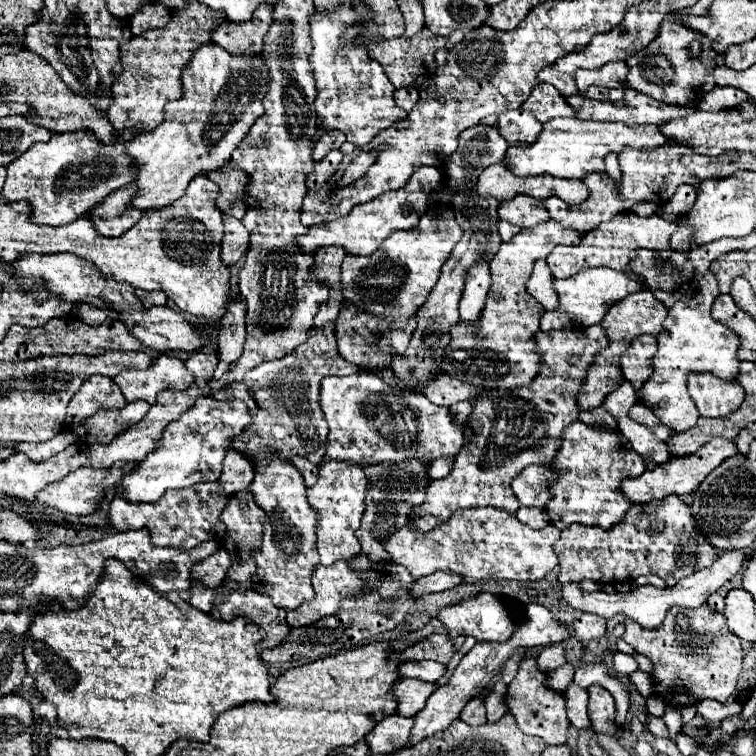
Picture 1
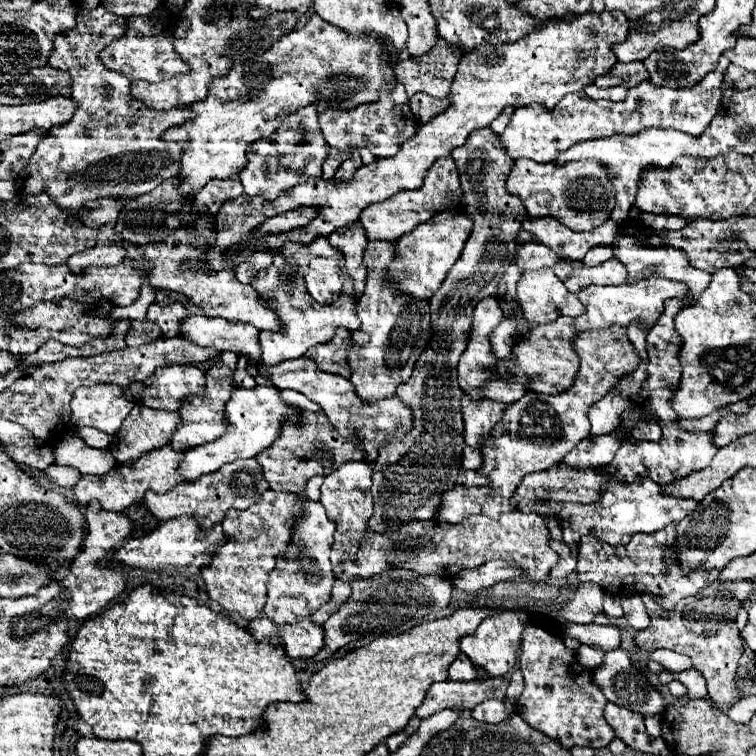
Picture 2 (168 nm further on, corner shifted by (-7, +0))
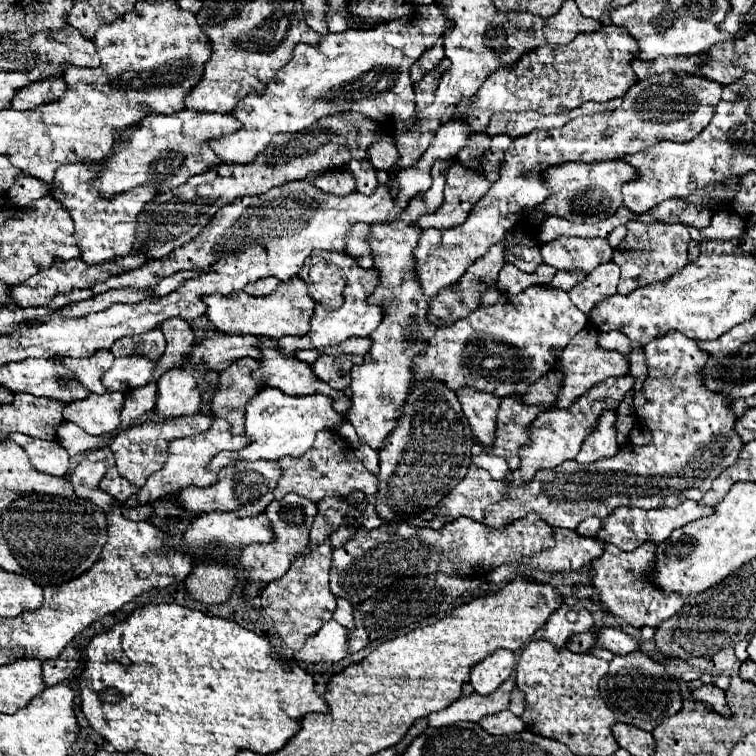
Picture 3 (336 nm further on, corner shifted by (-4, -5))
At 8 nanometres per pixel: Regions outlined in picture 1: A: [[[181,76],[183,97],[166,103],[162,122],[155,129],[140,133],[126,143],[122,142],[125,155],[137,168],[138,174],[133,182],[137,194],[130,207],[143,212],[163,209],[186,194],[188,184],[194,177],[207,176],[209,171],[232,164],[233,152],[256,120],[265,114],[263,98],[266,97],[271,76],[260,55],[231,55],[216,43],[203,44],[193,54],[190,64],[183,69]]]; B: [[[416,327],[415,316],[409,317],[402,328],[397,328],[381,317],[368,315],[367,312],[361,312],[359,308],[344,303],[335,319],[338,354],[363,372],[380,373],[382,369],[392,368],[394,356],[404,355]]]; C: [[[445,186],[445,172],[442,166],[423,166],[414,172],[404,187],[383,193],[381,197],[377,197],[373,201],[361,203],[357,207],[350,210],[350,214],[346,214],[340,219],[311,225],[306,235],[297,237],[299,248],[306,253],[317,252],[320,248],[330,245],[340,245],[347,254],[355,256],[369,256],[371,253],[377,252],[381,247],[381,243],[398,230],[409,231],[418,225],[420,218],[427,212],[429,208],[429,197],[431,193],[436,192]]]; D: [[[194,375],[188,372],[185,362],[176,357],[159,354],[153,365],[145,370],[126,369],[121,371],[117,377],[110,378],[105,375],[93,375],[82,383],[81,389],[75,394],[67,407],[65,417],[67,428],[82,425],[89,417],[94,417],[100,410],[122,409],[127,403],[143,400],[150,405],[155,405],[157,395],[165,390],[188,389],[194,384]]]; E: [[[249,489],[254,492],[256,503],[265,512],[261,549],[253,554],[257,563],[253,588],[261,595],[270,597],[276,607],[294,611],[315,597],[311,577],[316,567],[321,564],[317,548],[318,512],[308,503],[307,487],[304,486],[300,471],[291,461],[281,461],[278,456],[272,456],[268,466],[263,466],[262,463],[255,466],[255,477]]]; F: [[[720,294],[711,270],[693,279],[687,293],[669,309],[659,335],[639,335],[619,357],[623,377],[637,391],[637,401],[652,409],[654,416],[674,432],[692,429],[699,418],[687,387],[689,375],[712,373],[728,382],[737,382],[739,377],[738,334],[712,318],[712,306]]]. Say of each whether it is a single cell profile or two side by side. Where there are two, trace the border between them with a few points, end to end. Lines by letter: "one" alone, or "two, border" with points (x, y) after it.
A: one
B: one
C: one
D: two, border (113, 378), (112, 380), (121, 390), (127, 402)
E: one
F: two, border (657, 336), (657, 345), (651, 358), (650, 375), (638, 388), (638, 391)

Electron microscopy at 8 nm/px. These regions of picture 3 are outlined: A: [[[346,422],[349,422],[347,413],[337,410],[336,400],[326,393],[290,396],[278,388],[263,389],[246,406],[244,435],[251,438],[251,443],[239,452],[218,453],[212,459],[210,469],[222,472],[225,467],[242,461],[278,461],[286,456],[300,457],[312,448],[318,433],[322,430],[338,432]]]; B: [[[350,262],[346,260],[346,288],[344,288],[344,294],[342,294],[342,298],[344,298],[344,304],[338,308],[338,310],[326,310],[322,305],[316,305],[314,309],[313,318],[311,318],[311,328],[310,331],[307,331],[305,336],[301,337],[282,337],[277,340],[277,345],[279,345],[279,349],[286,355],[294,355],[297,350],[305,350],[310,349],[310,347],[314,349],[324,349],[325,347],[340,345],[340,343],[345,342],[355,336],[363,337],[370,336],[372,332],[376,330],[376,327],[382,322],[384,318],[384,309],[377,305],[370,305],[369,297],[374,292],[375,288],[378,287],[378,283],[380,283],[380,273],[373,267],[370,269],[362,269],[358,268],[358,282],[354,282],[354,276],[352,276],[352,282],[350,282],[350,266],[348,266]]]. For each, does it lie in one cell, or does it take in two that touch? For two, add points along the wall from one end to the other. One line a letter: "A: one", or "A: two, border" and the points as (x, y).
A: one
B: one

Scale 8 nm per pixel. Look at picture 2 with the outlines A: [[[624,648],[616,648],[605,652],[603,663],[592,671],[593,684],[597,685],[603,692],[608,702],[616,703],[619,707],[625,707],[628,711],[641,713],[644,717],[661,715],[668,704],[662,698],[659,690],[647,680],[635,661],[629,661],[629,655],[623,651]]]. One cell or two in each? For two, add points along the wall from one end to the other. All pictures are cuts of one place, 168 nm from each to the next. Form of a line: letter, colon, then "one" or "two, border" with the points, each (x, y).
A: one

